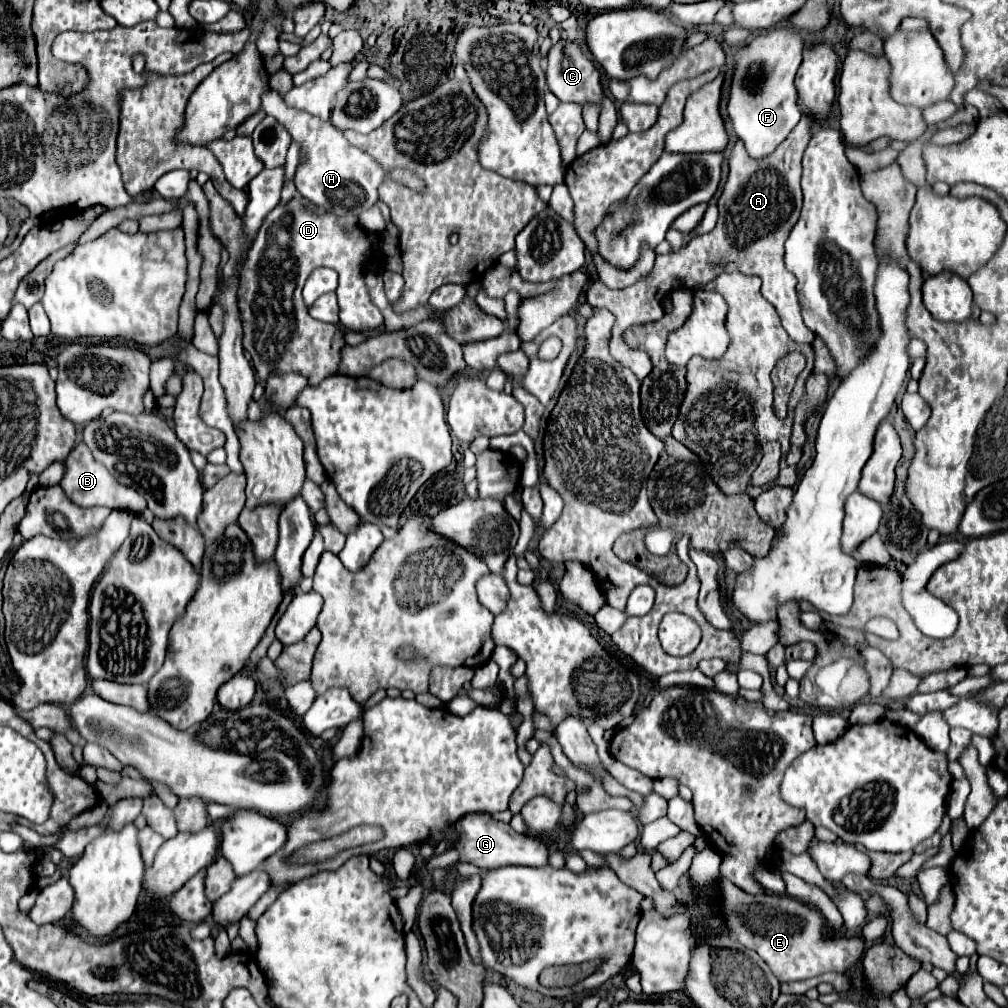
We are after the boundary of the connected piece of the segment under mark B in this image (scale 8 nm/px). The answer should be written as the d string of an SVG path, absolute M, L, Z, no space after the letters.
M84 441L78 443L70 451L70 455L66 457L66 475L62 477L60 487L80 507L98 507L98 505L102 505L102 507L108 507L108 509L128 509L128 511L134 511L134 513L140 513L146 507L144 499L140 499L134 489L128 489L128 487L120 485L110 475L110 471L100 461L94 459L94 455L90 453L90 449Z

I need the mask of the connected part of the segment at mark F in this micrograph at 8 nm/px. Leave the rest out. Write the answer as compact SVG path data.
M780 27L758 35L748 45L732 53L734 71L726 117L730 119L736 135L744 141L750 157L760 159L772 153L800 121L802 113L796 103L798 93L794 87L794 77L802 63L802 49L802 35L788 27Z

